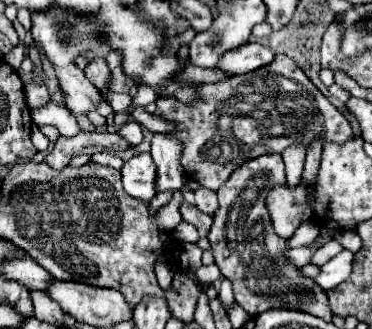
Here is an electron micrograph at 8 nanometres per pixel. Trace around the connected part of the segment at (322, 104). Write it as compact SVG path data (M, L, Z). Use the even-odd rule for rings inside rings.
M277 55L269 67L221 83L201 85L197 91L201 99L191 107L175 103L175 99L157 99L155 115L175 121L175 133L169 135L183 143L181 165L187 177L213 191L217 191L241 163L253 157L281 153L301 139L309 145L313 137L321 137L323 143L329 139L345 143L345 139L353 137L351 125L339 109L327 101L287 55Z

